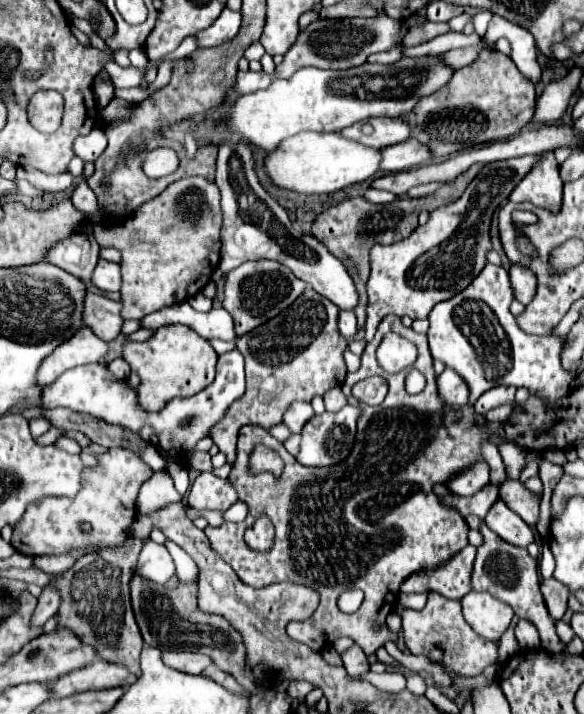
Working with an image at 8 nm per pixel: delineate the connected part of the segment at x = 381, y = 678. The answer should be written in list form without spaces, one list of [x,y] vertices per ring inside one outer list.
[[[370,671],[370,673],[364,673],[355,679],[366,679],[372,685],[380,687],[382,691],[398,691],[398,689],[404,689],[406,687],[406,679],[398,671],[386,671],[382,675],[376,675],[376,673]]]

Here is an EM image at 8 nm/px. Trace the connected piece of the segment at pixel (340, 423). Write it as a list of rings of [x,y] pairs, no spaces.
[[[346,405],[338,413],[324,413],[312,417],[304,429],[302,429],[302,451],[296,455],[296,459],[306,467],[332,467],[338,465],[350,455],[354,441],[356,441],[356,423],[358,423],[358,407]]]

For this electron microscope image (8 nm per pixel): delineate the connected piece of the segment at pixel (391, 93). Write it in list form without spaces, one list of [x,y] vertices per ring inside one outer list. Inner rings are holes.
[[[428,55],[428,57],[402,57],[398,63],[392,65],[360,65],[346,71],[324,71],[316,67],[302,67],[298,69],[290,79],[274,81],[270,89],[266,91],[254,91],[248,95],[242,95],[228,111],[230,125],[246,141],[252,145],[258,145],[262,149],[274,151],[278,145],[300,133],[300,131],[342,131],[358,121],[370,119],[370,117],[400,117],[414,109],[414,105],[420,101],[420,97],[432,95],[438,89],[442,89],[454,75],[454,69],[444,63],[442,55]]]

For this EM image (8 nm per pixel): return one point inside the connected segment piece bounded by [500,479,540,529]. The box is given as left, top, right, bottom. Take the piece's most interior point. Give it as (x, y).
(518, 498)

